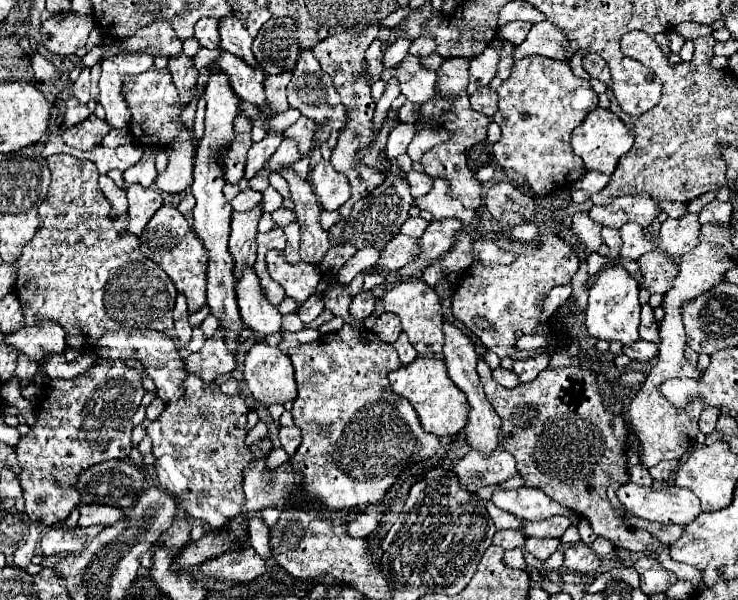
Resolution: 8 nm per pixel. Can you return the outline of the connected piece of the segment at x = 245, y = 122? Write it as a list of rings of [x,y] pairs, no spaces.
[[[239,113],[235,117],[235,139],[231,147],[223,153],[223,165],[225,165],[225,181],[227,183],[239,183],[245,173],[245,159],[247,151],[253,145],[251,141],[251,121],[245,113]]]

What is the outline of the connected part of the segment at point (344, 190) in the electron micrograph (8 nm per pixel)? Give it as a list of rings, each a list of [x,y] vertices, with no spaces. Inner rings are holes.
[[[321,159],[321,163],[313,167],[311,185],[313,185],[315,195],[319,197],[321,207],[327,211],[339,209],[351,197],[351,187],[349,187],[347,177],[335,171],[333,165],[325,159]]]

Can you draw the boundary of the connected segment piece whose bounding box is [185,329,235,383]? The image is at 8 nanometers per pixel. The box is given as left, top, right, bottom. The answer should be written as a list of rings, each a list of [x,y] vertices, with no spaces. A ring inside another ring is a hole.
[[[217,329],[217,333],[205,341],[201,351],[191,353],[185,359],[187,371],[195,375],[209,375],[209,383],[213,383],[219,375],[231,373],[235,369],[235,355],[231,355],[223,339],[225,331]]]

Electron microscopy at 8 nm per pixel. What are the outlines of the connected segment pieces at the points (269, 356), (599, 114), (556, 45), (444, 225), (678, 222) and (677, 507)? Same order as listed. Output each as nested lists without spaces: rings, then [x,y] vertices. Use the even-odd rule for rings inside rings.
[[[253,343],[245,355],[243,375],[251,395],[265,407],[293,401],[297,395],[293,365],[277,347]]]
[[[597,107],[573,131],[571,145],[573,145],[575,153],[585,161],[585,167],[587,169],[593,169],[593,171],[611,175],[615,171],[615,167],[617,167],[619,157],[625,155],[631,149],[631,145],[633,145],[633,131],[615,113],[611,113],[609,109]]]
[[[541,21],[531,27],[531,31],[527,33],[527,39],[521,45],[513,47],[513,55],[517,61],[523,59],[525,55],[543,55],[543,57],[563,61],[567,45],[569,43],[567,43],[563,31],[559,31],[549,21]]]
[[[441,219],[441,221],[431,221],[429,227],[425,229],[423,237],[419,239],[421,243],[421,253],[419,257],[409,263],[407,267],[399,269],[395,275],[397,279],[405,279],[409,275],[419,275],[425,271],[427,263],[439,259],[443,253],[447,253],[451,249],[451,243],[455,241],[455,231],[459,231],[459,227],[463,227],[459,223],[459,219]]]
[[[687,213],[681,219],[667,219],[661,225],[661,233],[657,237],[657,249],[667,255],[685,255],[699,243],[701,223],[695,213]]]
[[[627,483],[617,489],[617,497],[629,513],[661,525],[687,525],[701,513],[699,499],[689,489],[675,485],[671,489],[653,489]]]

